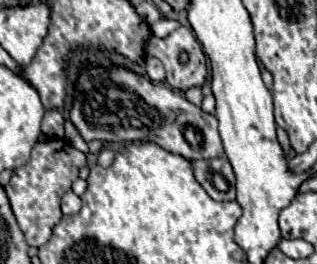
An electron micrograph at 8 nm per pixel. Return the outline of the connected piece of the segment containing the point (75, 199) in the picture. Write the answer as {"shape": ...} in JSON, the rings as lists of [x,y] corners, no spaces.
{"shape":[[[72,190],[66,192],[61,199],[62,214],[76,214],[81,210],[82,200]]]}

